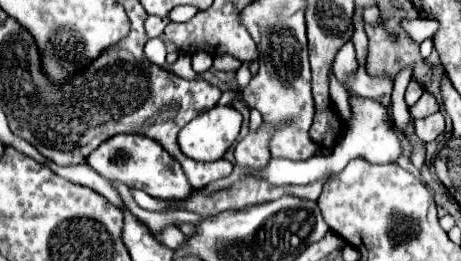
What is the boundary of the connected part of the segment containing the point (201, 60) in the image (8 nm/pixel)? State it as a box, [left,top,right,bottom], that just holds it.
[193,52,213,74]

